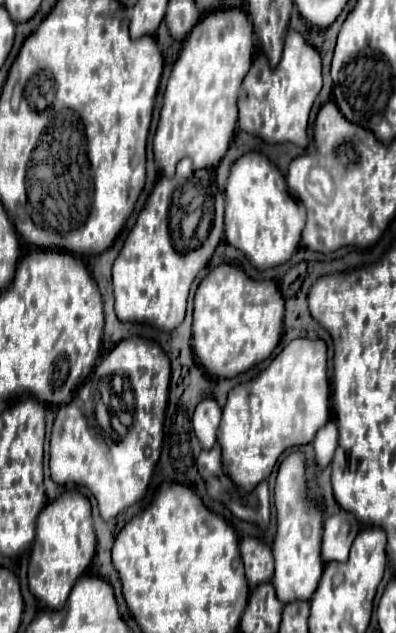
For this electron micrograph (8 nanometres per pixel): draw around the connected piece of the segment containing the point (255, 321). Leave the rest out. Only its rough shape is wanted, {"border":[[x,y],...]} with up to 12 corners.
{"border":[[213,268],[195,292],[193,352],[231,378],[271,356],[285,298]]}

